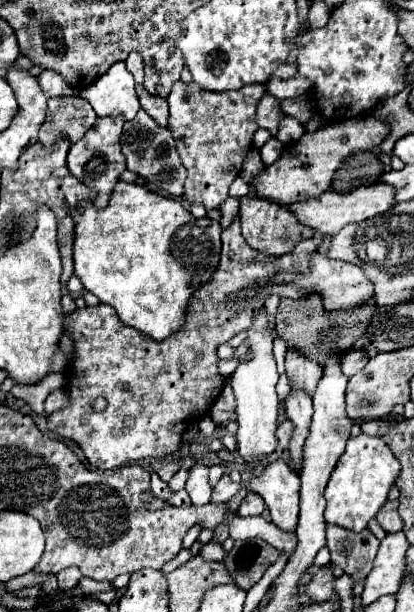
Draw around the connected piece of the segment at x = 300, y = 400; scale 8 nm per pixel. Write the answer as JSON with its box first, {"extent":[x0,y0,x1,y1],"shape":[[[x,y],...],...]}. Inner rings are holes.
{"extent":[284,390,312,472],"shape":[[[292,390],[284,404],[286,416],[294,426],[292,438],[290,438],[290,460],[294,472],[302,472],[302,452],[306,436],[310,434],[310,422],[312,422],[312,398],[300,390]]]}

